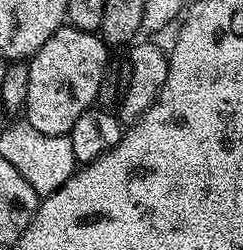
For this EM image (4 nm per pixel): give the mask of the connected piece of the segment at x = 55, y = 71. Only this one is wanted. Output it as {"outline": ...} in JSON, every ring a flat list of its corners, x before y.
{"outline":[[65,24,29,60,29,96,25,107,25,120,49,136,70,135,73,124,81,112,96,105,101,80,109,65,109,46,98,33,90,34]]}

